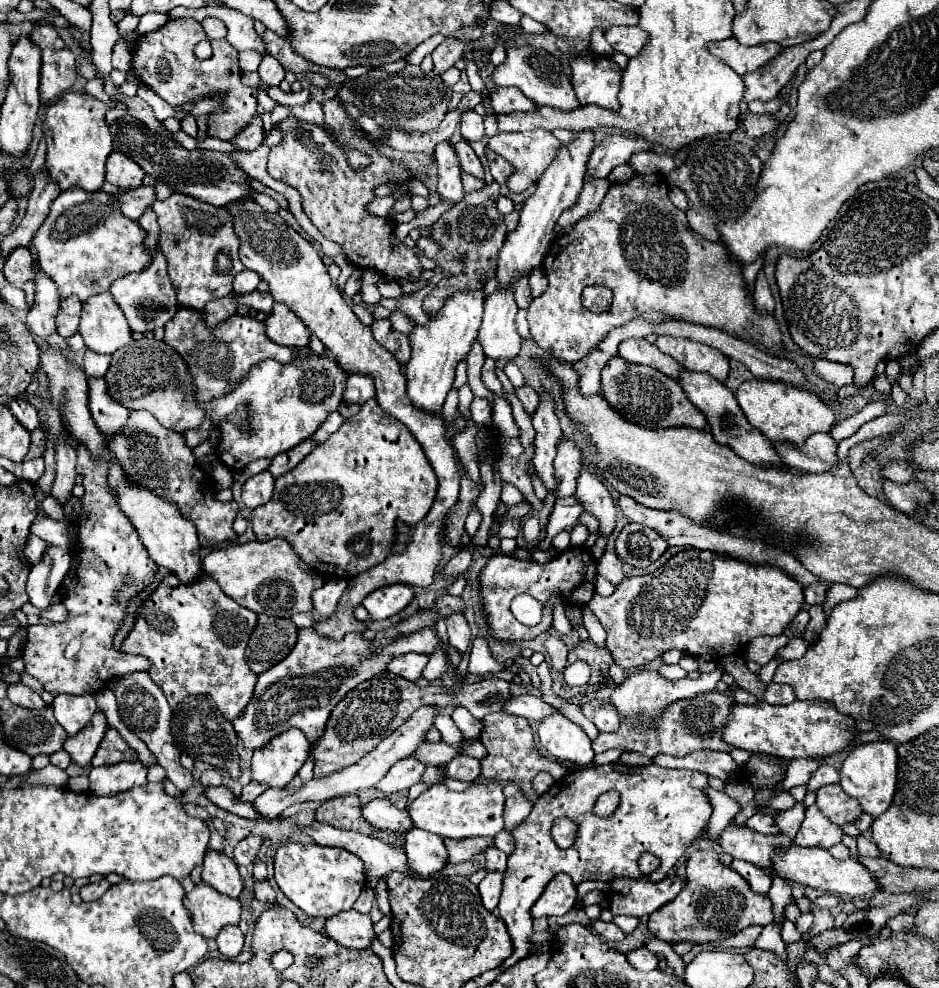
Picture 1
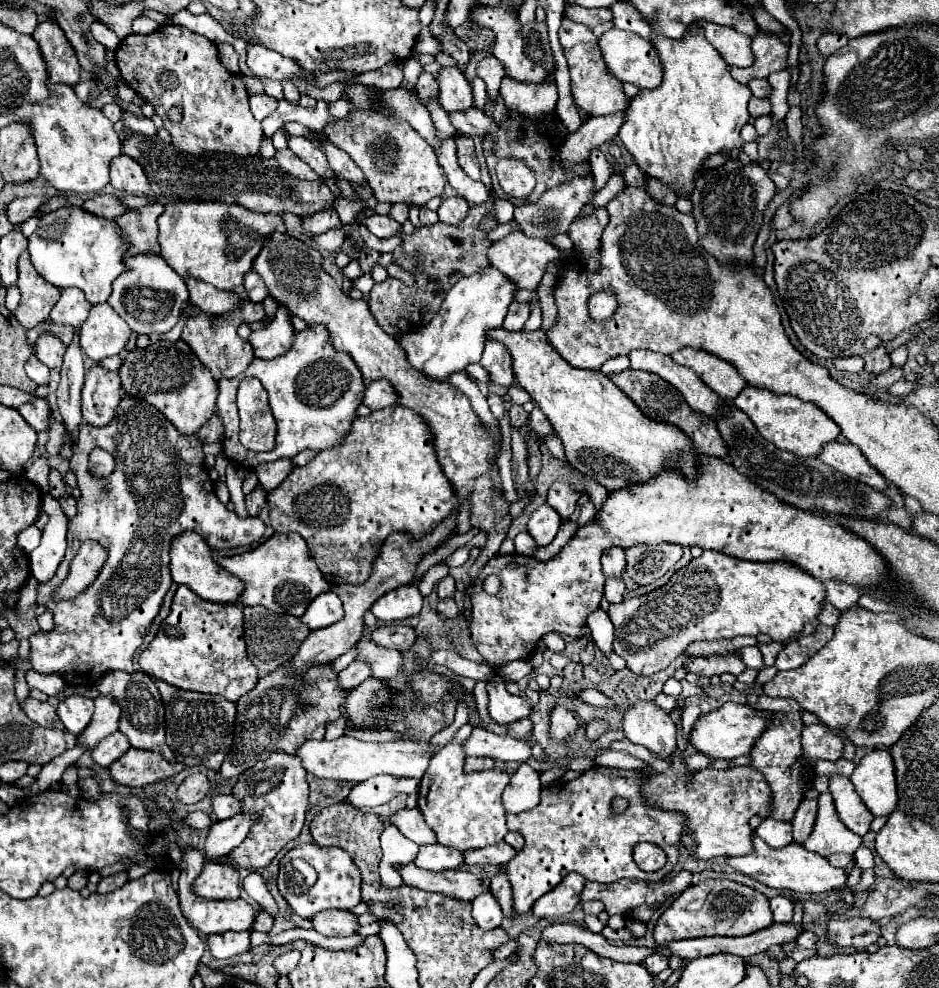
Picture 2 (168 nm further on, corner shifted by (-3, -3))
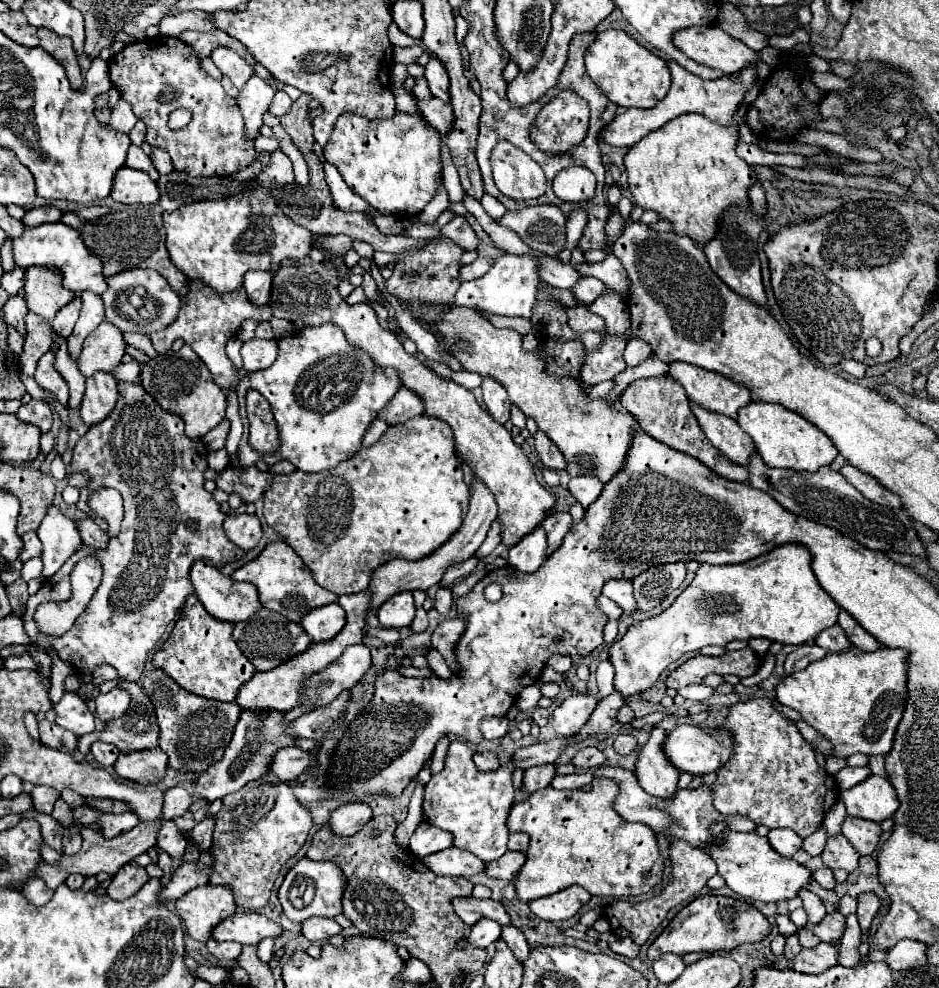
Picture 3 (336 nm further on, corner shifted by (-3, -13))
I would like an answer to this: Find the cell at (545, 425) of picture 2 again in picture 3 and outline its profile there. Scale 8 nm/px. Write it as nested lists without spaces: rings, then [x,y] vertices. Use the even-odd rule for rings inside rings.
[[[540,430],[534,436],[534,448],[536,448],[538,458],[544,466],[548,466],[552,470],[564,470],[566,468],[566,460],[562,456],[562,452],[558,450],[558,446],[554,446],[554,442],[550,442],[550,438],[546,438],[546,434],[542,434]]]

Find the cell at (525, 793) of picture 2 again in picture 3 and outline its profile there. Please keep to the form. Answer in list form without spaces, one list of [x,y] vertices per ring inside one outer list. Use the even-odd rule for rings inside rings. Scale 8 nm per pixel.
[[[544,764],[544,766],[532,766],[524,772],[524,780],[522,780],[522,790],[524,792],[536,792],[540,788],[546,788],[552,778],[556,774],[556,766],[554,764]]]

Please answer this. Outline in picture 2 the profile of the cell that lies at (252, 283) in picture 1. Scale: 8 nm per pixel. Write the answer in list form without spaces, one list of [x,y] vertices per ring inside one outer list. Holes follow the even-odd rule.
[[[252,270],[244,276],[244,290],[252,302],[262,302],[268,296],[268,288],[266,288],[264,280],[258,274],[254,274]]]

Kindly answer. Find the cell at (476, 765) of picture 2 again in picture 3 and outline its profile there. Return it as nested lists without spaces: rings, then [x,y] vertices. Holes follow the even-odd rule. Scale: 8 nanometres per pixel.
[[[488,750],[488,752],[476,752],[474,754],[474,762],[480,770],[496,770],[500,768],[500,758],[494,750]]]

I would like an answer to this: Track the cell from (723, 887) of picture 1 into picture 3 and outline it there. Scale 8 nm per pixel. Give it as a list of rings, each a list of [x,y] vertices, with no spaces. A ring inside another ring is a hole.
[[[700,896],[682,908],[674,920],[664,928],[664,932],[648,948],[648,958],[658,960],[662,954],[688,954],[688,952],[730,952],[742,944],[754,944],[770,934],[772,926],[762,912],[742,900],[724,896]]]

